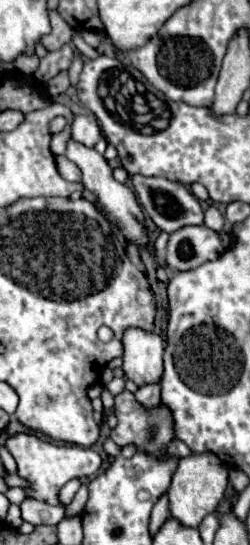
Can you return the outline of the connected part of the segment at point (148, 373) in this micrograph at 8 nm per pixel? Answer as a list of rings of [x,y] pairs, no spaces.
[[[128,329],[124,333],[124,373],[138,387],[158,383],[164,373],[164,341],[156,333]]]

